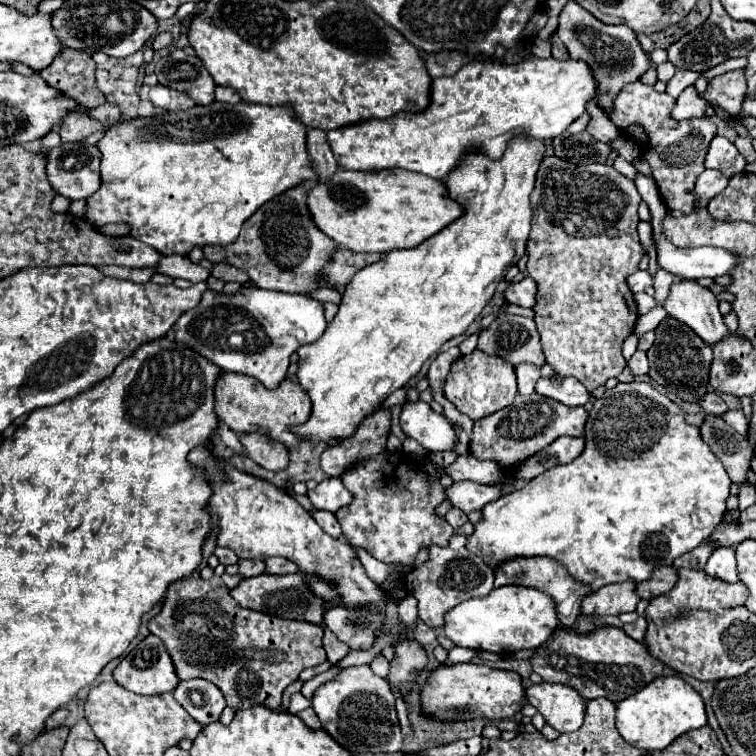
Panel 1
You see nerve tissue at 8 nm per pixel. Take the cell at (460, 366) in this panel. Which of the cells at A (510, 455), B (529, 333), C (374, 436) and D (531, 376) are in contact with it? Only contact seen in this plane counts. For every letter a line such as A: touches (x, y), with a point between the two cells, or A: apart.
A: touches (497, 410)
B: touches (496, 356)
C: apart
D: touches (516, 379)

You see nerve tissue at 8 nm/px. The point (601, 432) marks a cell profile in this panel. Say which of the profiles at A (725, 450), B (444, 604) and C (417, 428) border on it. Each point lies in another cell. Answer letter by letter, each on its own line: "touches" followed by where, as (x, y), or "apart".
A: touches (715, 454)
B: touches (478, 555)
C: apart

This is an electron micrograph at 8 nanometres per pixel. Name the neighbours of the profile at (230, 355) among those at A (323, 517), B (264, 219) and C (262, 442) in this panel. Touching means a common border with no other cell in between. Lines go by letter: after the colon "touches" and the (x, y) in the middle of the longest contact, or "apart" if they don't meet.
A: apart
B: touches (279, 290)
C: apart

